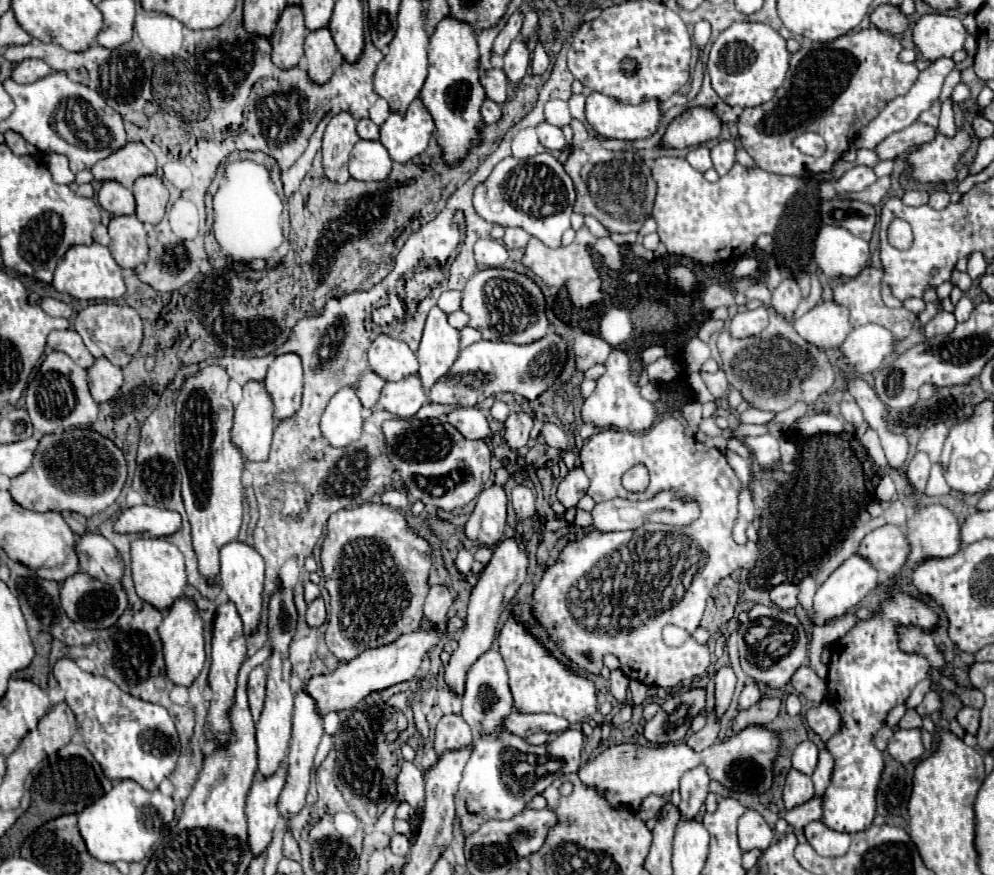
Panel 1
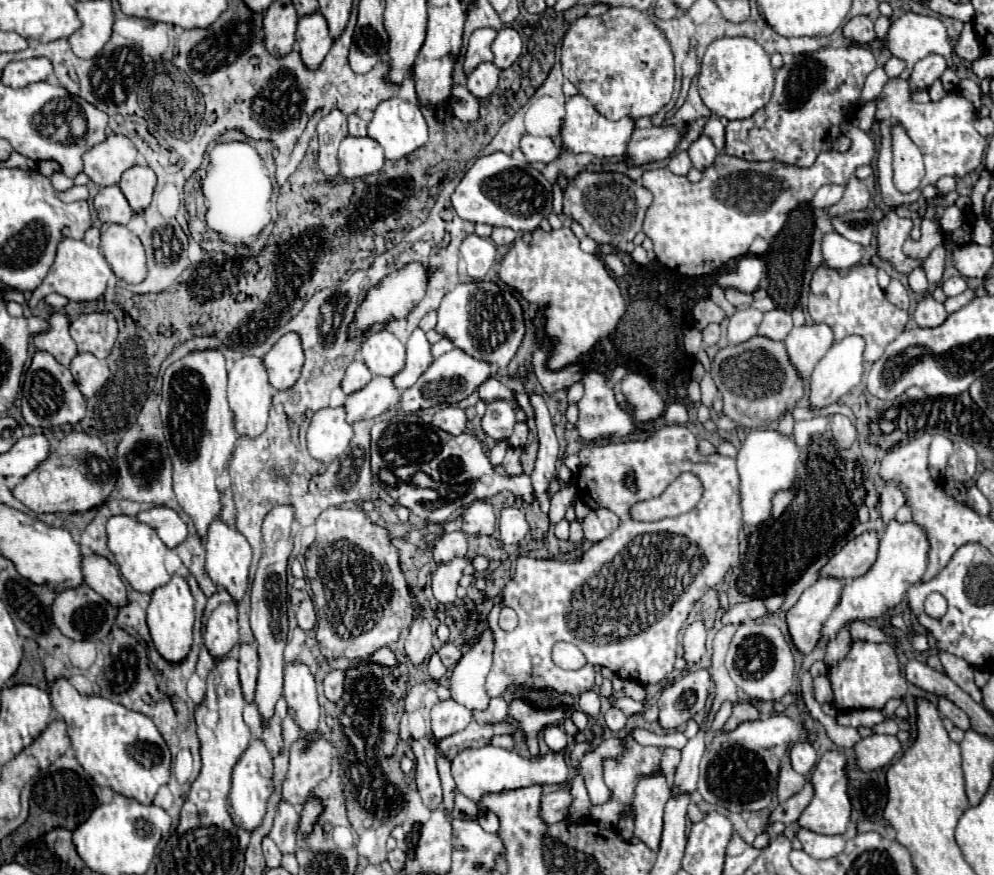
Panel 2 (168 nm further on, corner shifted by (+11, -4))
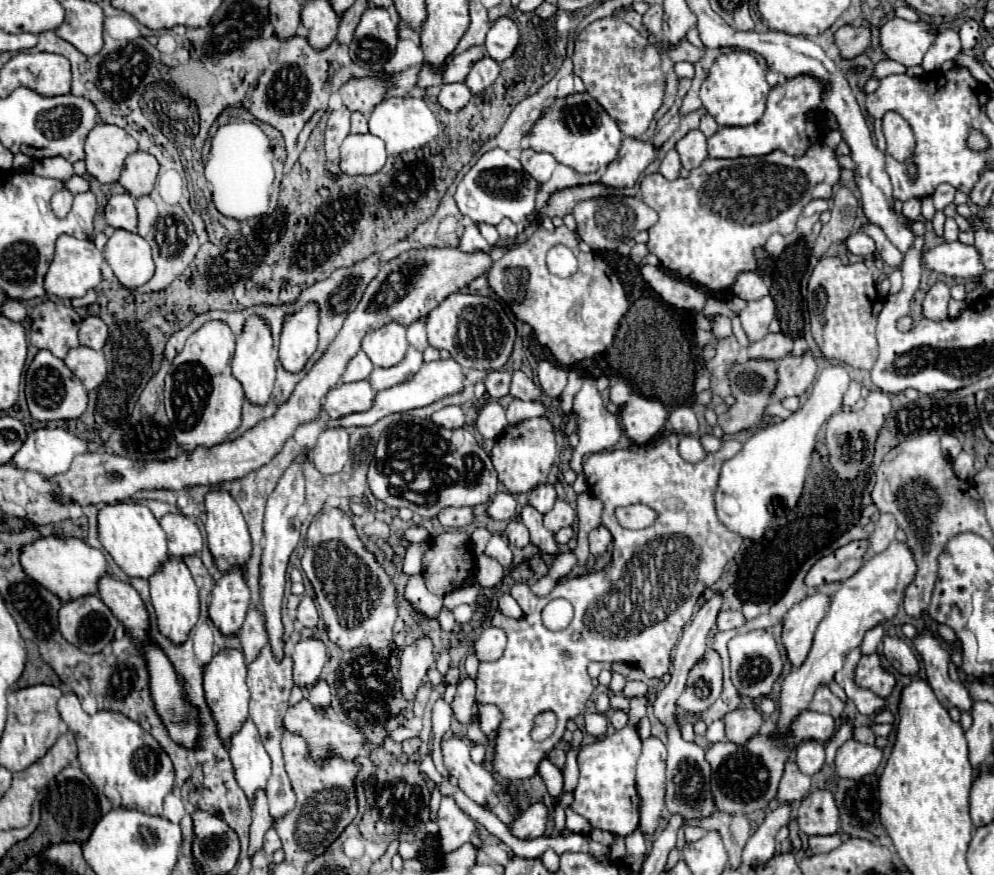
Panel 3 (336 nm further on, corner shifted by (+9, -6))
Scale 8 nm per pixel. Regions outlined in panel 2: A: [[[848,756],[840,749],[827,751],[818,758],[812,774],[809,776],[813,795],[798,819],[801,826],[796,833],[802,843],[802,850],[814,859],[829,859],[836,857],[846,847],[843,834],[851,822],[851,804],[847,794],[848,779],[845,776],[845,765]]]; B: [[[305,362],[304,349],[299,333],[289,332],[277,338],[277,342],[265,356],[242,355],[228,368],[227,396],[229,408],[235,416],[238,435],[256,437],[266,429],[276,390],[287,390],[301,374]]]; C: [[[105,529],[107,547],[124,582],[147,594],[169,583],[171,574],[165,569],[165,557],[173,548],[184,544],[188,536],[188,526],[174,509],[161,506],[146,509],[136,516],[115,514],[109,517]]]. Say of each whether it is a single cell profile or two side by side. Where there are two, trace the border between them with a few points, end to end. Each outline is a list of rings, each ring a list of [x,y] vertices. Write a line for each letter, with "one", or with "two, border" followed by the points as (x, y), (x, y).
A: two, border (801, 828), (808, 828), (821, 834), (842, 834)
B: two, border (262, 357), (268, 372), (268, 380), (276, 389)
C: two, border (136, 516), (138, 520), (149, 524), (171, 550)

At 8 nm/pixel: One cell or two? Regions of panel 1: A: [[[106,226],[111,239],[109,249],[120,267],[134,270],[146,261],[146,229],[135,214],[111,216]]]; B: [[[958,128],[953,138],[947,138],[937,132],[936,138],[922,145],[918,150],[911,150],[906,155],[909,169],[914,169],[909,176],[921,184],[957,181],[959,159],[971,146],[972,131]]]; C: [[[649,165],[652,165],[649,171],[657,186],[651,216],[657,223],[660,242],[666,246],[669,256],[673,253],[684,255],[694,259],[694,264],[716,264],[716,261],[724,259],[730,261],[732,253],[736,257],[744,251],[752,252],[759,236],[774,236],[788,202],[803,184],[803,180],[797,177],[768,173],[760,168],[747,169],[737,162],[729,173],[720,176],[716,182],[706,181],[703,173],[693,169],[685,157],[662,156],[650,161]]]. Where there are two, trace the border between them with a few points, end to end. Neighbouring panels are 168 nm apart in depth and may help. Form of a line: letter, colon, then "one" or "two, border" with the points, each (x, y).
A: one
B: one
C: one

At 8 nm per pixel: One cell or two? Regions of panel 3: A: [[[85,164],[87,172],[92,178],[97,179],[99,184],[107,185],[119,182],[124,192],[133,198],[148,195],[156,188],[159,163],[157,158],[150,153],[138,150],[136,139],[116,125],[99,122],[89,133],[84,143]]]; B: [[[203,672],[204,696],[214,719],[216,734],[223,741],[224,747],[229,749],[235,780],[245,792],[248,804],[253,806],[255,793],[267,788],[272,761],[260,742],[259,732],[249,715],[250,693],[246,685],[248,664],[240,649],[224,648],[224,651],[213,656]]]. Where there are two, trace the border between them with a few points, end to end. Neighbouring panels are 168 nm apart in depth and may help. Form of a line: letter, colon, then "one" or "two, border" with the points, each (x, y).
A: two, border (137, 150), (124, 160), (118, 181)
B: two, border (249, 719), (229, 739), (228, 747)

